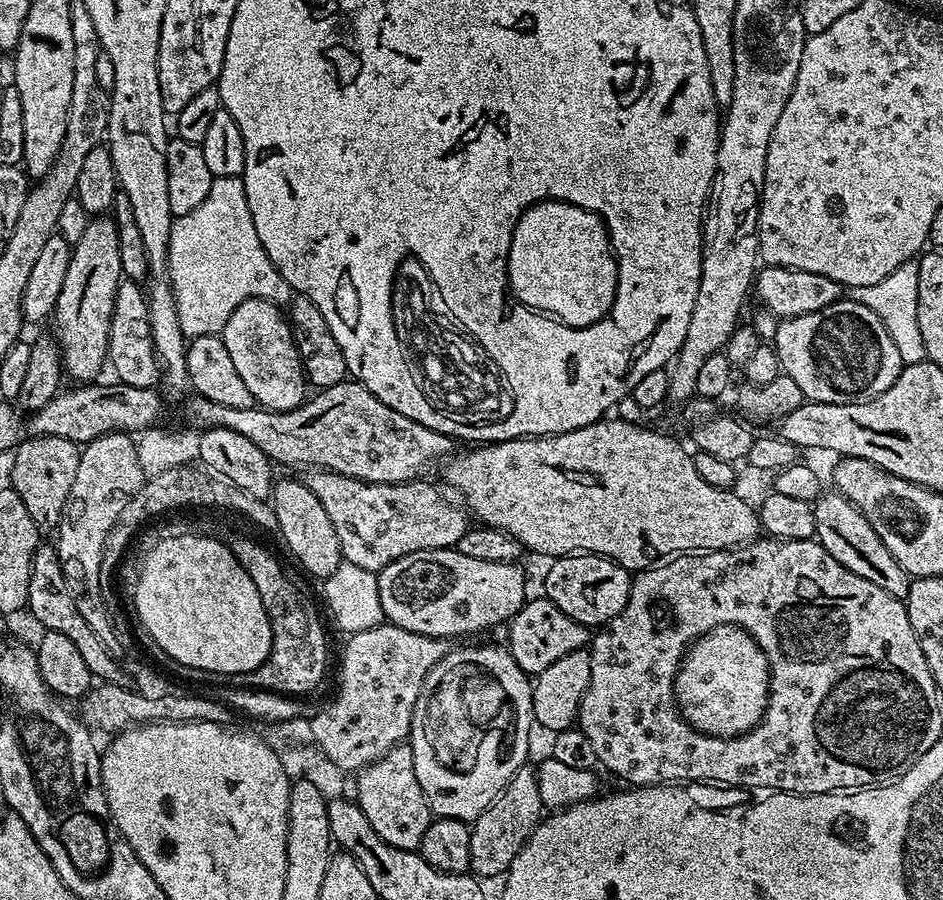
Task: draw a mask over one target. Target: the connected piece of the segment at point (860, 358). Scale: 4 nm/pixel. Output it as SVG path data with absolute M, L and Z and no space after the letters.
M841 298L814 314L781 319L774 347L783 375L798 384L808 402L857 404L873 400L894 386L904 367L898 346L878 314L851 298Z

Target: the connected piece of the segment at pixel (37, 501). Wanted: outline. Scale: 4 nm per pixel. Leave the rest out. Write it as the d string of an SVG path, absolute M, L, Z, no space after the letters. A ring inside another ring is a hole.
M34 436L22 442L11 453L12 480L10 486L22 498L30 518L41 529L55 529L64 513L66 498L70 498L70 486L74 486L74 474L78 474L81 445L57 436Z

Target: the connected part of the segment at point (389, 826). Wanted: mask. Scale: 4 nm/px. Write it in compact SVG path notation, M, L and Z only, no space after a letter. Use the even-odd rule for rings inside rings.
M407 743L396 744L385 756L360 769L355 780L354 799L362 814L366 814L370 826L374 826L378 838L402 850L419 849L422 834L426 834L426 826L432 824L434 813L422 794L422 786L418 786L411 747Z

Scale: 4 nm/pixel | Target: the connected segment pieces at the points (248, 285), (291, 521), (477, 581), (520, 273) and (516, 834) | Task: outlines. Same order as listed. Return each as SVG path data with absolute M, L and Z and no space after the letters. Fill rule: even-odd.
M217 176L206 194L206 202L190 214L178 216L172 222L172 244L168 248L170 283L174 302L178 306L178 324L185 338L194 336L220 336L230 314L250 298L262 298L281 306L291 301L292 287L278 274L274 262L266 254L262 242L258 242L258 230L254 230L254 218L250 218L250 202L246 202L244 181L239 176Z
M277 479L272 489L270 503L278 518L279 539L284 539L284 544L292 551L293 558L310 575L317 576L317 578L334 574L334 570L338 570L338 566L342 562L340 539L338 534L334 534L334 526L330 523L330 517L326 515L322 502L318 502L318 498L314 498L307 483L303 479Z
M456 548L411 552L387 564L376 577L384 620L411 632L437 638L468 636L471 632L484 632L495 624L507 625L530 596L520 566L516 562L481 562L478 558L466 558L466 554Z
M541 200L539 204L531 204L518 218L510 242L507 287L511 295L528 308L536 310L540 292L548 288L548 296L556 296L556 308L560 308L560 300L564 300L564 308L560 308L560 319L568 316L568 320L576 320L576 328L580 328L580 312L584 312L584 292L596 292L596 308L605 308L611 313L612 304L608 296L616 296L616 288L608 288L608 268L616 268L616 254L612 251L612 240L599 212L585 214L582 206L561 200ZM536 280L540 280L544 288L536 288Z
M535 767L519 768L514 778L510 778L510 782L500 791L496 801L471 825L469 869L480 878L503 877L540 823L544 811L542 797L538 795Z

